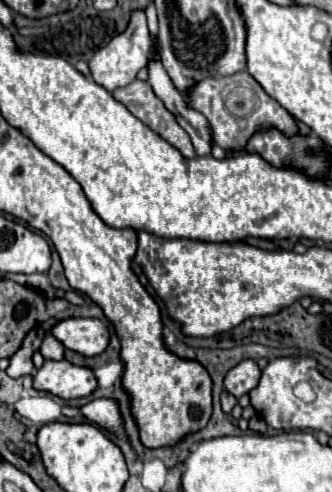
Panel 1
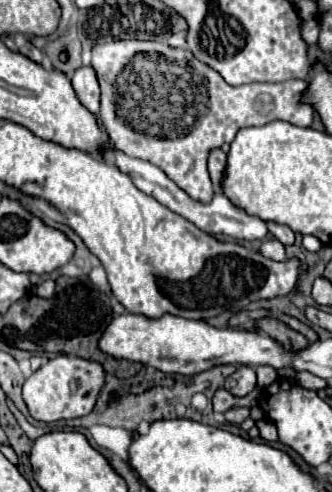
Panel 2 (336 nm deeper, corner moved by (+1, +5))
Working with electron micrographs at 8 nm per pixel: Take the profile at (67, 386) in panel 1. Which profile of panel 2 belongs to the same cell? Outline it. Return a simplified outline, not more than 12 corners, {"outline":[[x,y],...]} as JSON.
{"outline":[[54,357],[24,383],[36,421],[88,415],[102,365]]}

